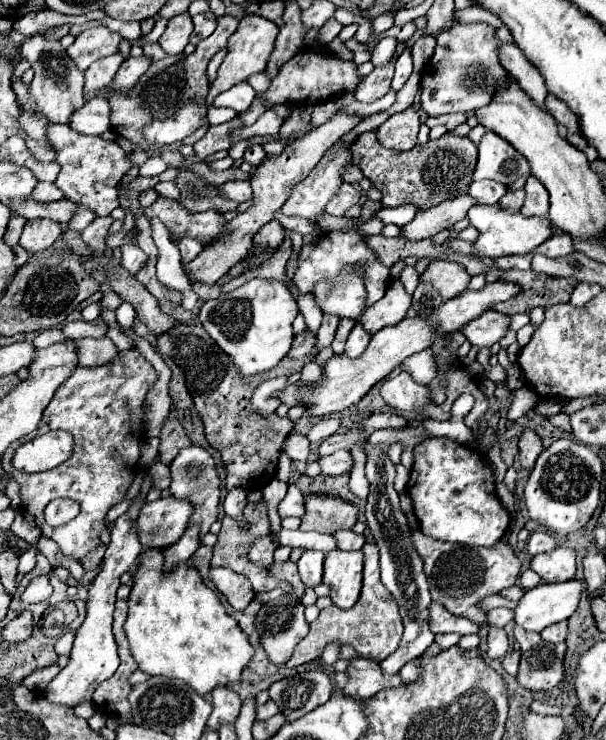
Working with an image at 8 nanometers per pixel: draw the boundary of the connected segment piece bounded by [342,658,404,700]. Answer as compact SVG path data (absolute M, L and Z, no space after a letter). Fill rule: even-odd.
M352 658L350 666L346 668L348 682L342 688L344 696L366 700L384 688L396 688L404 682L400 676L388 676L380 670L380 666L366 658Z

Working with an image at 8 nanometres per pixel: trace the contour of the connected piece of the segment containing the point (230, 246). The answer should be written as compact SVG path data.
M338 112L332 120L324 122L322 126L314 128L312 132L308 132L304 138L294 140L292 144L288 144L284 148L282 154L278 156L266 156L264 162L260 166L256 166L250 174L250 186L254 190L254 206L242 214L238 214L234 220L228 222L226 232L218 238L218 242L212 242L210 246L206 246L190 264L184 266L184 272L188 276L190 282L204 282L204 284L214 284L218 282L236 262L240 262L242 258L246 258L246 254L252 248L252 236L274 218L274 212L282 208L282 204L286 202L286 198L290 196L290 190L302 182L310 170L320 162L320 158L324 156L324 152L336 144L344 134L348 134L356 124L360 124L364 120L364 116L356 116L356 114L348 114L348 112Z

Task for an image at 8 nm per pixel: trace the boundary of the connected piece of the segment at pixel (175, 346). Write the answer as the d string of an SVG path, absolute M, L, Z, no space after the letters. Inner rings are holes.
M176 324L166 334L158 336L158 348L162 354L170 354L170 358L186 372L186 386L188 392L194 398L194 406L204 420L206 426L206 438L208 442L220 450L224 466L226 466L226 488L248 488L250 482L256 482L267 466L270 464L270 478L272 472L276 472L278 456L282 450L282 444L286 436L292 432L294 422L284 416L272 414L270 418L258 418L254 410L250 410L250 398L254 394L254 388L262 384L268 378L276 376L292 376L296 372L302 372L304 364L310 362L316 356L316 334L310 330L304 330L294 336L290 352L279 362L274 370L266 370L262 374L256 374L254 378L242 378L238 376L238 370L234 370L234 364L222 350L216 346L216 342L206 334L206 330L196 326L184 326ZM230 436L230 446L228 446Z

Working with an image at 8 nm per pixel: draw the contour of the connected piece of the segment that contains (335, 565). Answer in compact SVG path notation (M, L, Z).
M332 550L324 560L324 584L330 586L330 598L338 608L352 608L360 596L362 588L362 552Z

